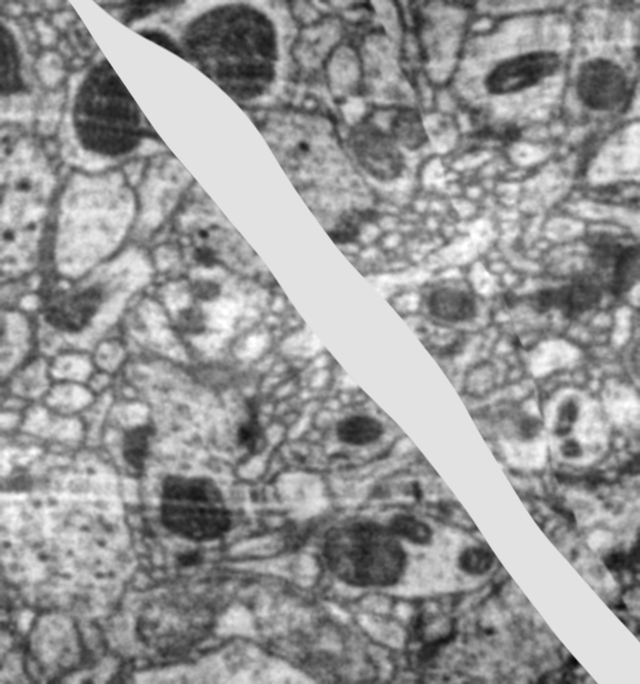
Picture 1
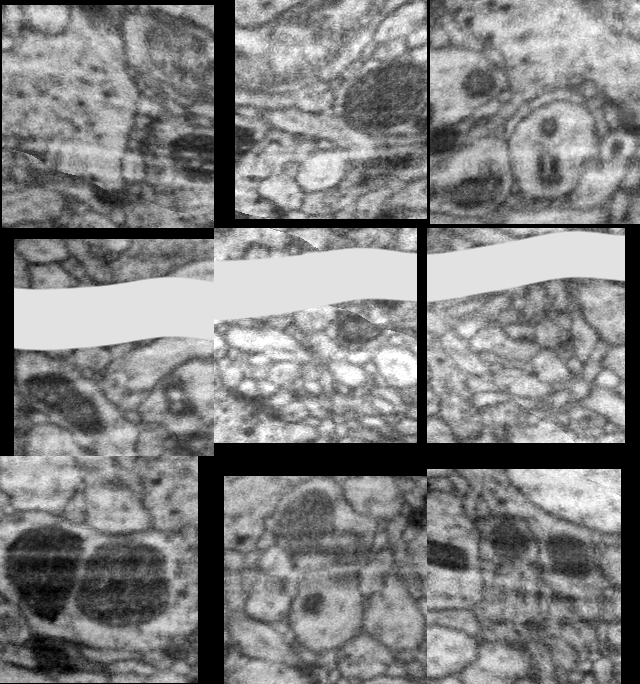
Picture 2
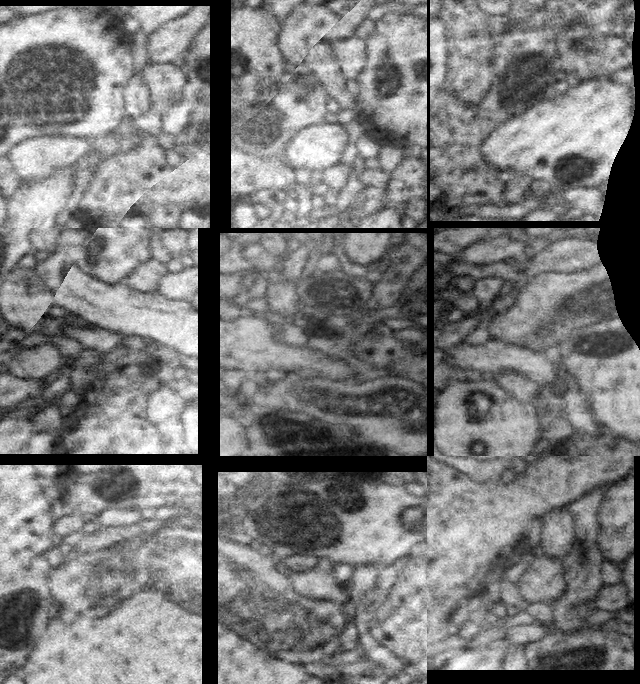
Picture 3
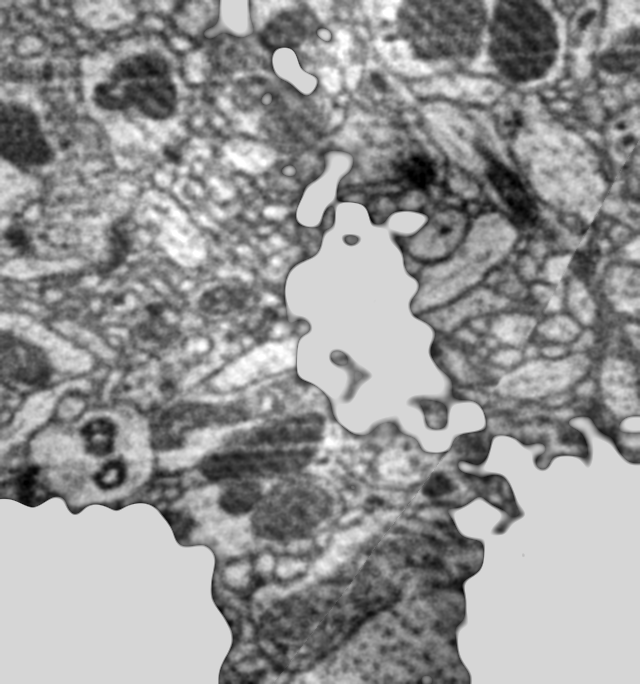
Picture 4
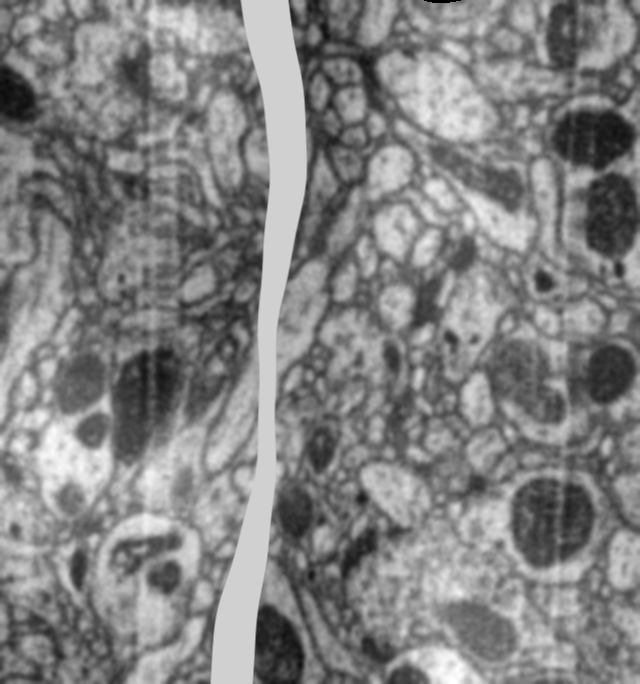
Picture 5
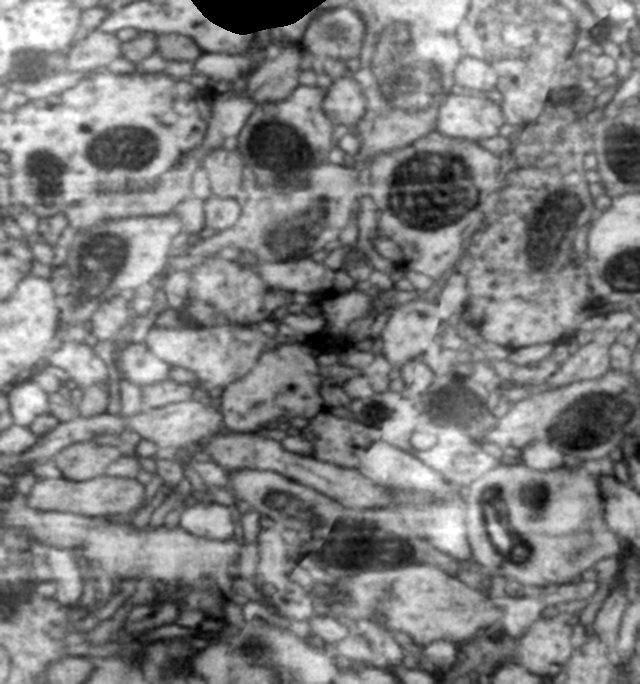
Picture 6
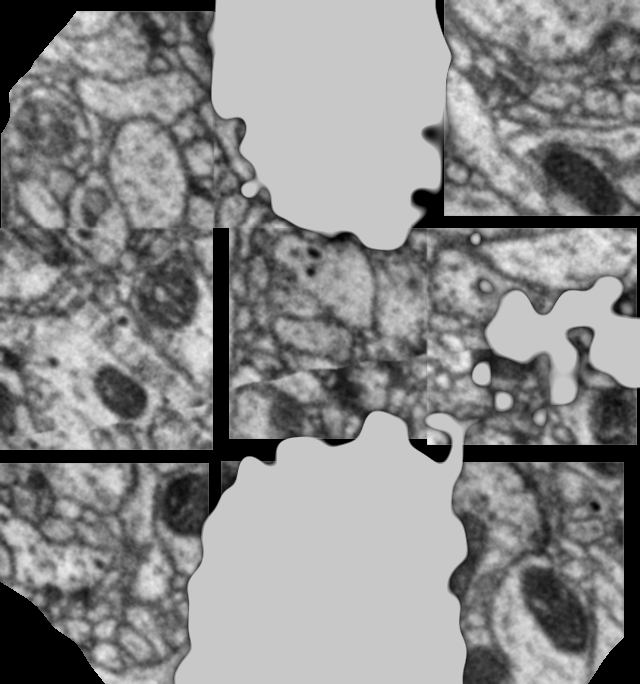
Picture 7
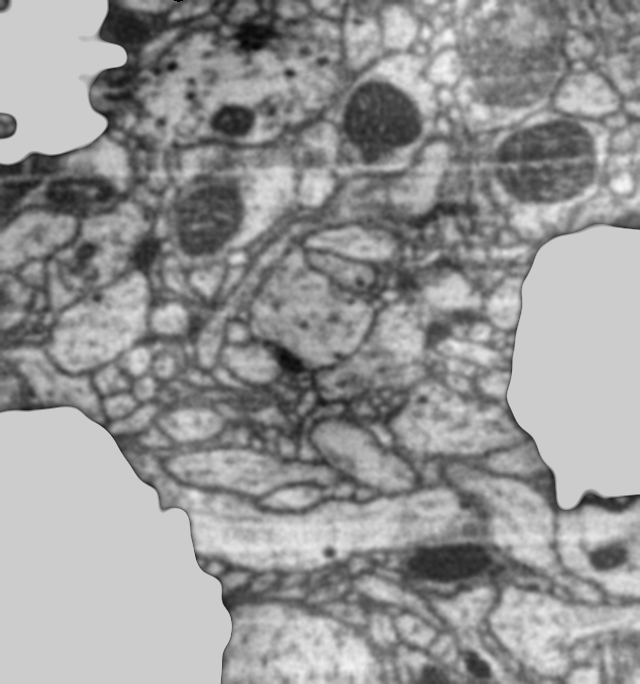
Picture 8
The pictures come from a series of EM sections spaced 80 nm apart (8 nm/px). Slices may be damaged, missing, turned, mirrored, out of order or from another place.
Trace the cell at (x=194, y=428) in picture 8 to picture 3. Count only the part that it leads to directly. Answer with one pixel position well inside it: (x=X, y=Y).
(x=34, y=363)

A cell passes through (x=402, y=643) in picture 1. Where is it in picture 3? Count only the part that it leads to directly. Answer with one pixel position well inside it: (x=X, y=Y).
(x=317, y=583)

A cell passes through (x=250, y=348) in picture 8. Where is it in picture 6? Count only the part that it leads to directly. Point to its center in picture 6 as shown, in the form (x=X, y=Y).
(x=166, y=394)

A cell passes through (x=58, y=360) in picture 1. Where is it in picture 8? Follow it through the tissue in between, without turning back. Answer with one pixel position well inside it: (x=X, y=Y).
(x=136, y=362)

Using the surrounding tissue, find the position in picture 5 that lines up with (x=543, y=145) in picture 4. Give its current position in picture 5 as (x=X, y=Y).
(x=472, y=116)

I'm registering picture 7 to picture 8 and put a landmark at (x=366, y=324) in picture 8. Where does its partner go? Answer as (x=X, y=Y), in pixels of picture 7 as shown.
(x=368, y=310)

